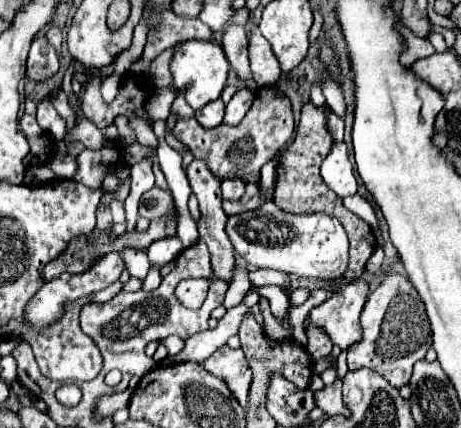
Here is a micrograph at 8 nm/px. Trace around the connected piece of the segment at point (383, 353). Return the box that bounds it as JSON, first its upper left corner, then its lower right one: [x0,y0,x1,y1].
[347,274,431,388]

